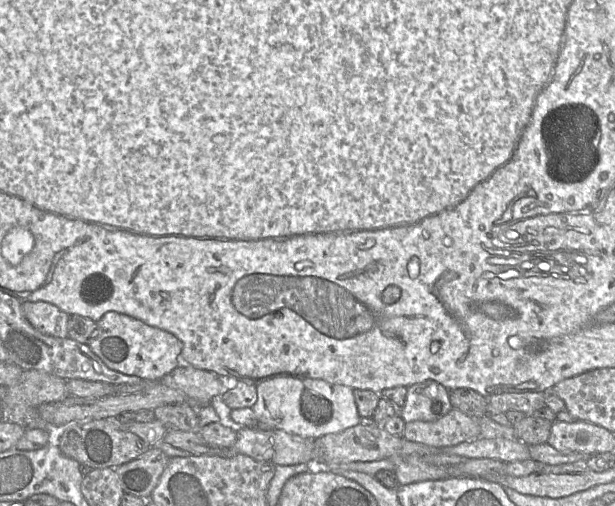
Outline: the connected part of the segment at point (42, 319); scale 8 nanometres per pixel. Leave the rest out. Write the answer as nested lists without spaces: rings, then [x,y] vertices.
[[[22,301],[22,310],[28,322],[43,334],[68,337],[68,313],[45,301]]]

